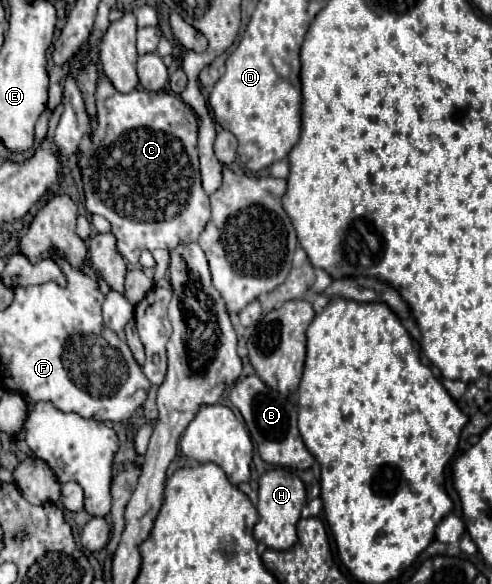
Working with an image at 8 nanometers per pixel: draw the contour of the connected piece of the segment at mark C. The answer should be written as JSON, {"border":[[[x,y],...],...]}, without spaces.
{"border":[[[106,76],[100,78],[96,90],[98,124],[92,132],[92,158],[82,160],[78,156],[78,166],[82,170],[86,208],[90,214],[100,214],[112,224],[112,234],[116,238],[116,250],[126,262],[138,264],[140,252],[156,248],[172,250],[180,242],[198,242],[202,226],[210,218],[208,194],[202,188],[200,168],[198,168],[198,118],[194,110],[182,102],[180,96],[168,92],[146,92],[134,90],[132,94],[120,94]]]}

